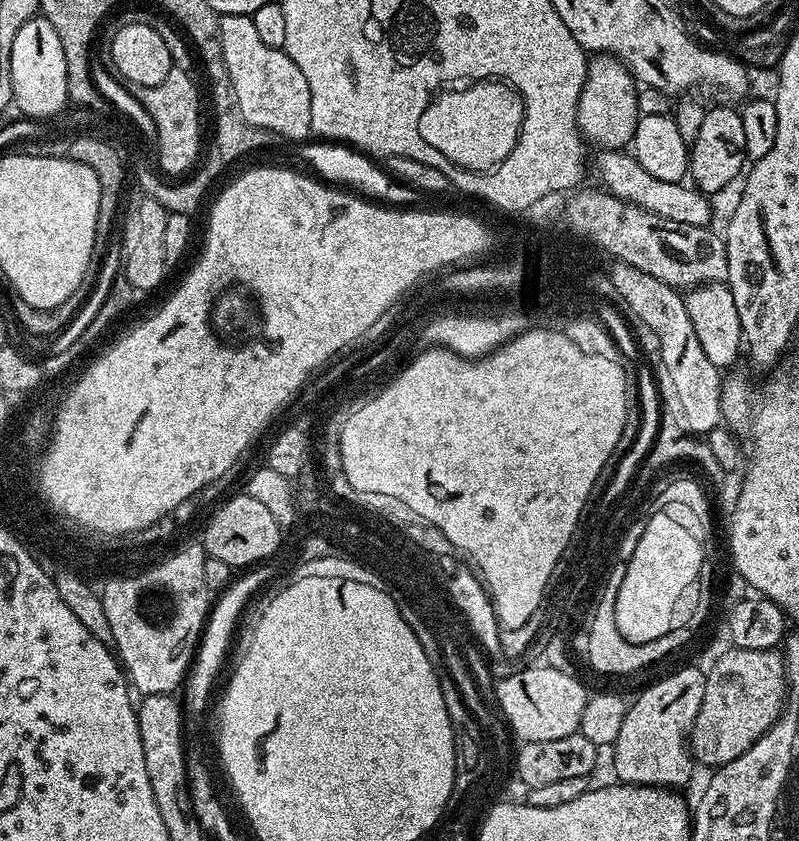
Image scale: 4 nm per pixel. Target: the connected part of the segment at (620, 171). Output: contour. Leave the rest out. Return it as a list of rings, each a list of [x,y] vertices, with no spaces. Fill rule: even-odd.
[[[600,150],[595,154],[596,176],[601,180],[597,181],[604,191],[629,200],[634,206],[650,210],[650,214],[658,214],[658,218],[670,218],[670,222],[686,222],[686,226],[709,227],[712,220],[711,202],[699,188],[684,182],[662,182],[662,178],[646,174],[646,170],[642,170],[635,156],[624,150]]]

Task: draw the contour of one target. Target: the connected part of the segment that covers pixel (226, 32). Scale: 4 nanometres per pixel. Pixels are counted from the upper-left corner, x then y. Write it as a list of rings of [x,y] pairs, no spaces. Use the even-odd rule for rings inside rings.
[[[220,16],[220,49],[226,62],[226,70],[230,74],[232,94],[236,97],[236,109],[240,111],[240,119],[245,124],[253,124],[255,128],[272,131],[277,138],[288,142],[304,142],[312,136],[310,126],[310,86],[303,76],[302,70],[294,66],[292,59],[284,53],[283,48],[266,46],[258,35],[251,16]]]

